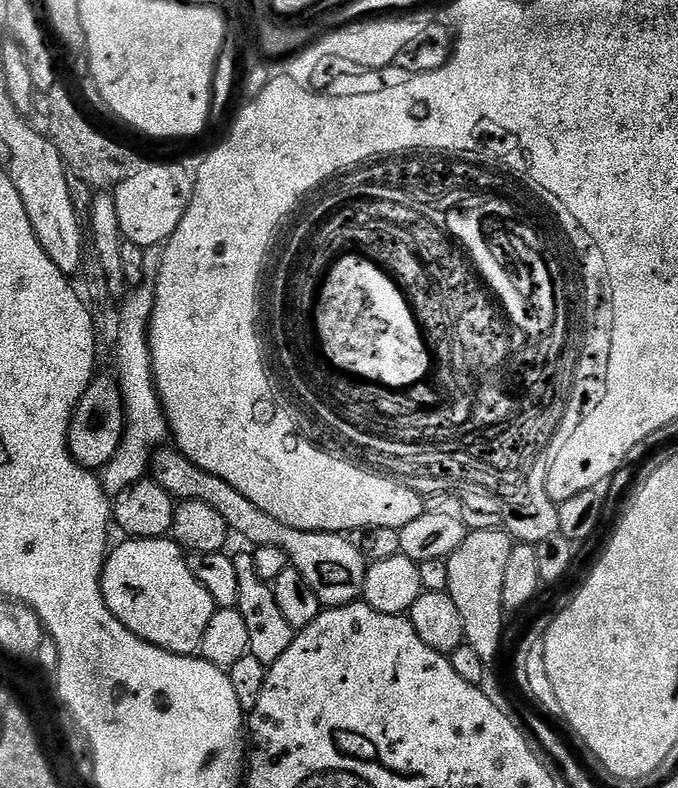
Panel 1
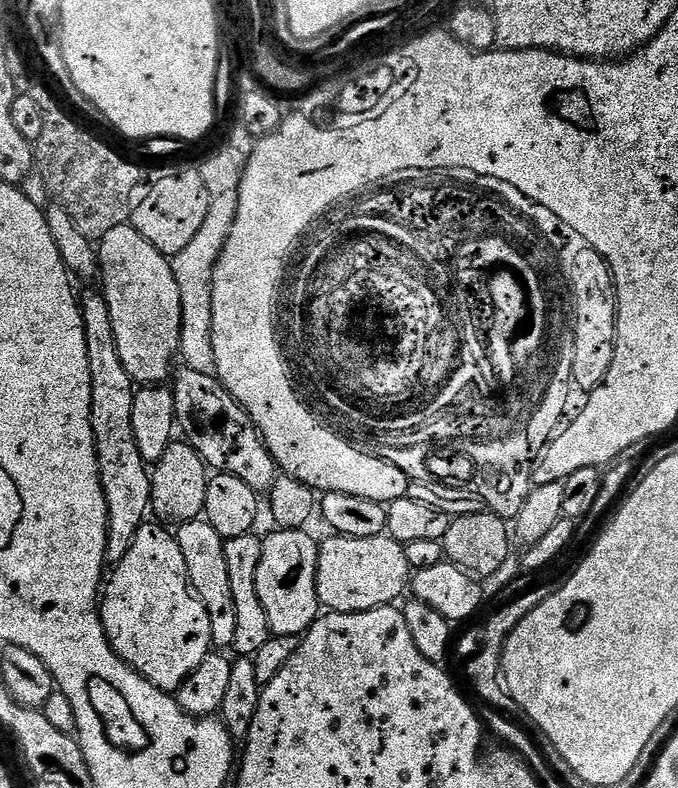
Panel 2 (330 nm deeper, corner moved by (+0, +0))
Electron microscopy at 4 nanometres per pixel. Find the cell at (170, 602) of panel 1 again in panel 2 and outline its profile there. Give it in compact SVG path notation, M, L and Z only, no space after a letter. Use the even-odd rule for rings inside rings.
M145 522L134 534L126 558L111 569L98 607L112 651L151 684L172 694L213 651L210 614L189 585L182 546L163 523L155 523Z

